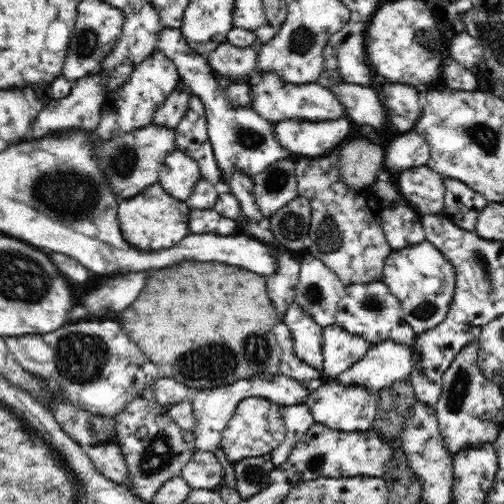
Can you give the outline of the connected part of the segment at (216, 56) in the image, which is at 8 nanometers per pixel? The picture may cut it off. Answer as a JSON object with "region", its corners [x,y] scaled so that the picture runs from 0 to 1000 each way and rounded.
{"region":[[[508,79],[504,91],[476,95],[452,83],[437,85],[429,99],[409,107],[413,129],[429,153],[460,161],[486,161],[506,139],[518,85]]]}

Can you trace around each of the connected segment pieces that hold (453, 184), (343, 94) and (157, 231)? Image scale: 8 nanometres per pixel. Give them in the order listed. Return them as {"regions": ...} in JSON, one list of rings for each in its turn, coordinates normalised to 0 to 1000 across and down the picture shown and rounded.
{"regions":[[[[881,353],[881,419],[875,423],[899,444],[925,458],[940,458],[948,425],[970,401],[952,381],[917,359]]],[[[675,163],[659,171],[657,181],[683,208],[687,234],[698,246],[710,246],[710,252],[734,250],[742,260],[766,246],[768,222],[742,175]]],[[[310,363],[262,393],[238,395],[232,437],[240,440],[242,466],[262,488],[278,496],[317,496],[349,488],[369,464],[377,464],[377,421],[365,399],[345,393]]]]}

